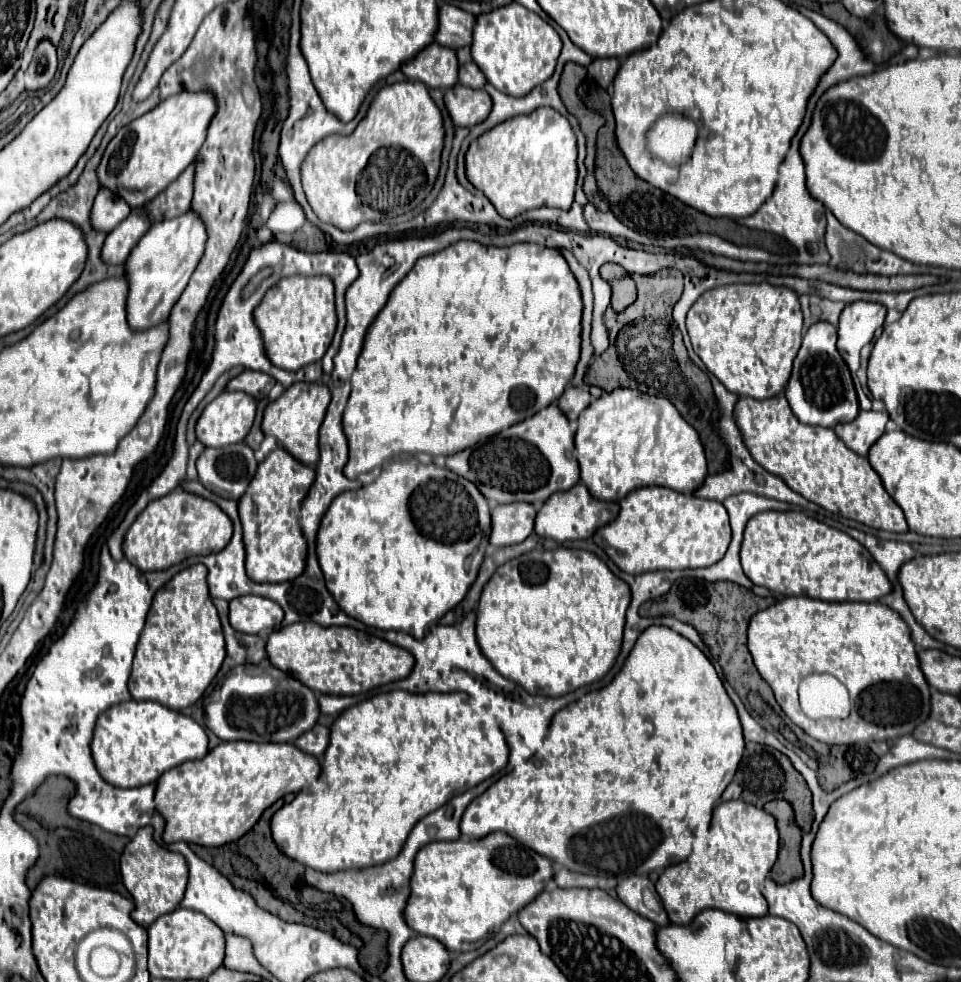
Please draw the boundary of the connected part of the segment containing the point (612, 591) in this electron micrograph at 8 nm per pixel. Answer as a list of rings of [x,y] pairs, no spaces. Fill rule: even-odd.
[[[559,547],[559,549],[533,549],[517,559],[507,561],[505,565],[501,565],[495,575],[491,577],[491,581],[485,585],[481,601],[479,601],[479,609],[477,609],[477,641],[479,647],[483,651],[483,655],[491,661],[491,665],[507,679],[519,683],[527,693],[531,695],[549,695],[549,697],[561,697],[565,693],[571,693],[583,685],[589,685],[593,681],[603,679],[611,667],[615,665],[617,655],[621,653],[621,645],[623,645],[623,629],[625,629],[625,613],[627,607],[631,603],[631,589],[629,585],[619,579],[617,575],[613,575],[613,571],[591,551],[583,551],[583,549],[567,549],[567,547]]]

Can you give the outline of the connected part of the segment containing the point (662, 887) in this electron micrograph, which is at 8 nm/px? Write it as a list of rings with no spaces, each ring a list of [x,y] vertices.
[[[745,801],[719,803],[713,811],[707,851],[691,853],[683,863],[671,865],[655,883],[671,923],[689,925],[705,909],[719,909],[737,917],[767,915],[767,901],[759,891],[759,879],[769,877],[777,851],[779,831],[773,815]]]

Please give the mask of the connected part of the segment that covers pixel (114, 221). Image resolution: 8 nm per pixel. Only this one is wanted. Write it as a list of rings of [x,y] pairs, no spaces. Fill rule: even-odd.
[[[101,189],[99,195],[95,197],[91,221],[95,229],[109,233],[129,215],[129,211],[131,211],[129,205],[121,197],[115,197],[115,193],[111,193],[109,189]]]

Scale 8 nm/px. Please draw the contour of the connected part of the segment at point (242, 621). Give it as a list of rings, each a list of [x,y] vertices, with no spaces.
[[[243,595],[229,603],[229,621],[235,631],[259,635],[283,623],[283,609],[265,597]]]

